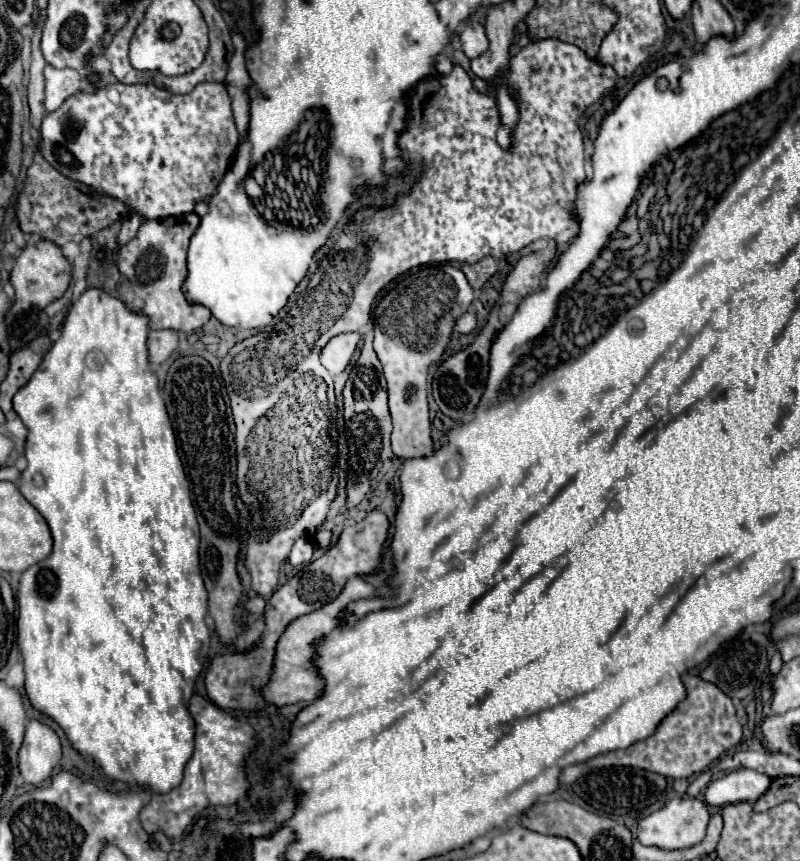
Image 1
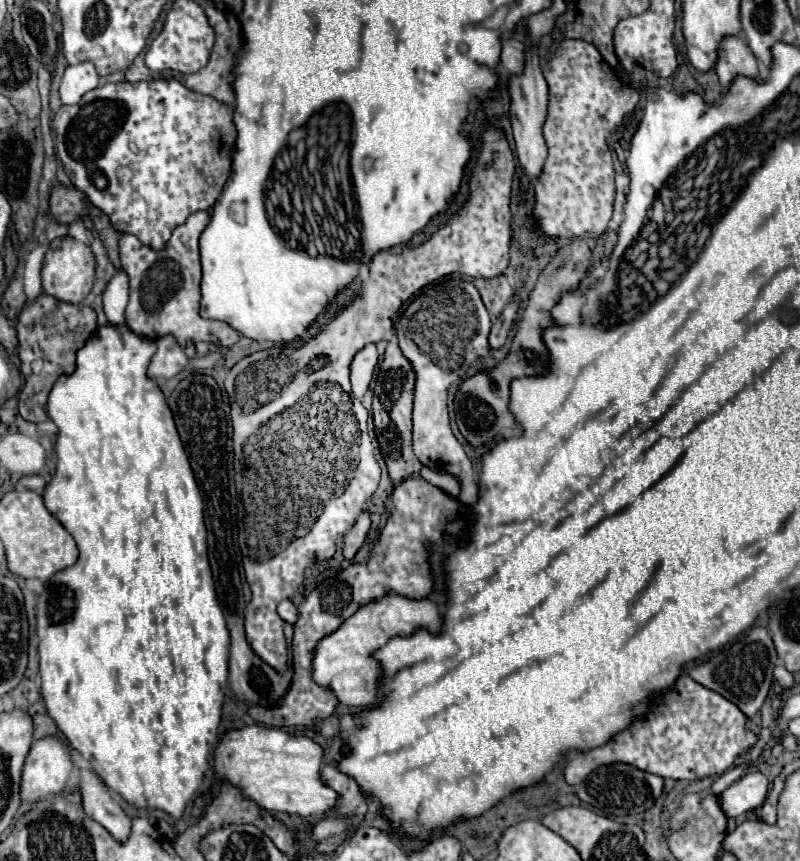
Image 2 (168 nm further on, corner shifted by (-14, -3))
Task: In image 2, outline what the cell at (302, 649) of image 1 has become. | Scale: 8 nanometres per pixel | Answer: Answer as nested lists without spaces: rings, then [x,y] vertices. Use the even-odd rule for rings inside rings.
[[[386,594],[378,600],[370,600],[360,606],[348,620],[340,624],[340,628],[328,636],[324,636],[316,648],[312,658],[312,680],[334,692],[340,704],[362,708],[370,706],[378,700],[378,680],[382,678],[380,664],[370,658],[370,654],[384,646],[392,636],[408,636],[418,628],[426,628],[434,634],[440,632],[440,612],[430,600],[412,600],[400,594]]]

